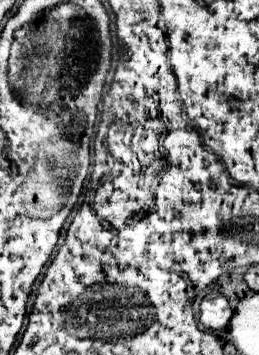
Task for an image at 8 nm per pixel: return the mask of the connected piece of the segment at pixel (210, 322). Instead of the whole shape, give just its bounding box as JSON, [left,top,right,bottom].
[201,294,233,330]

